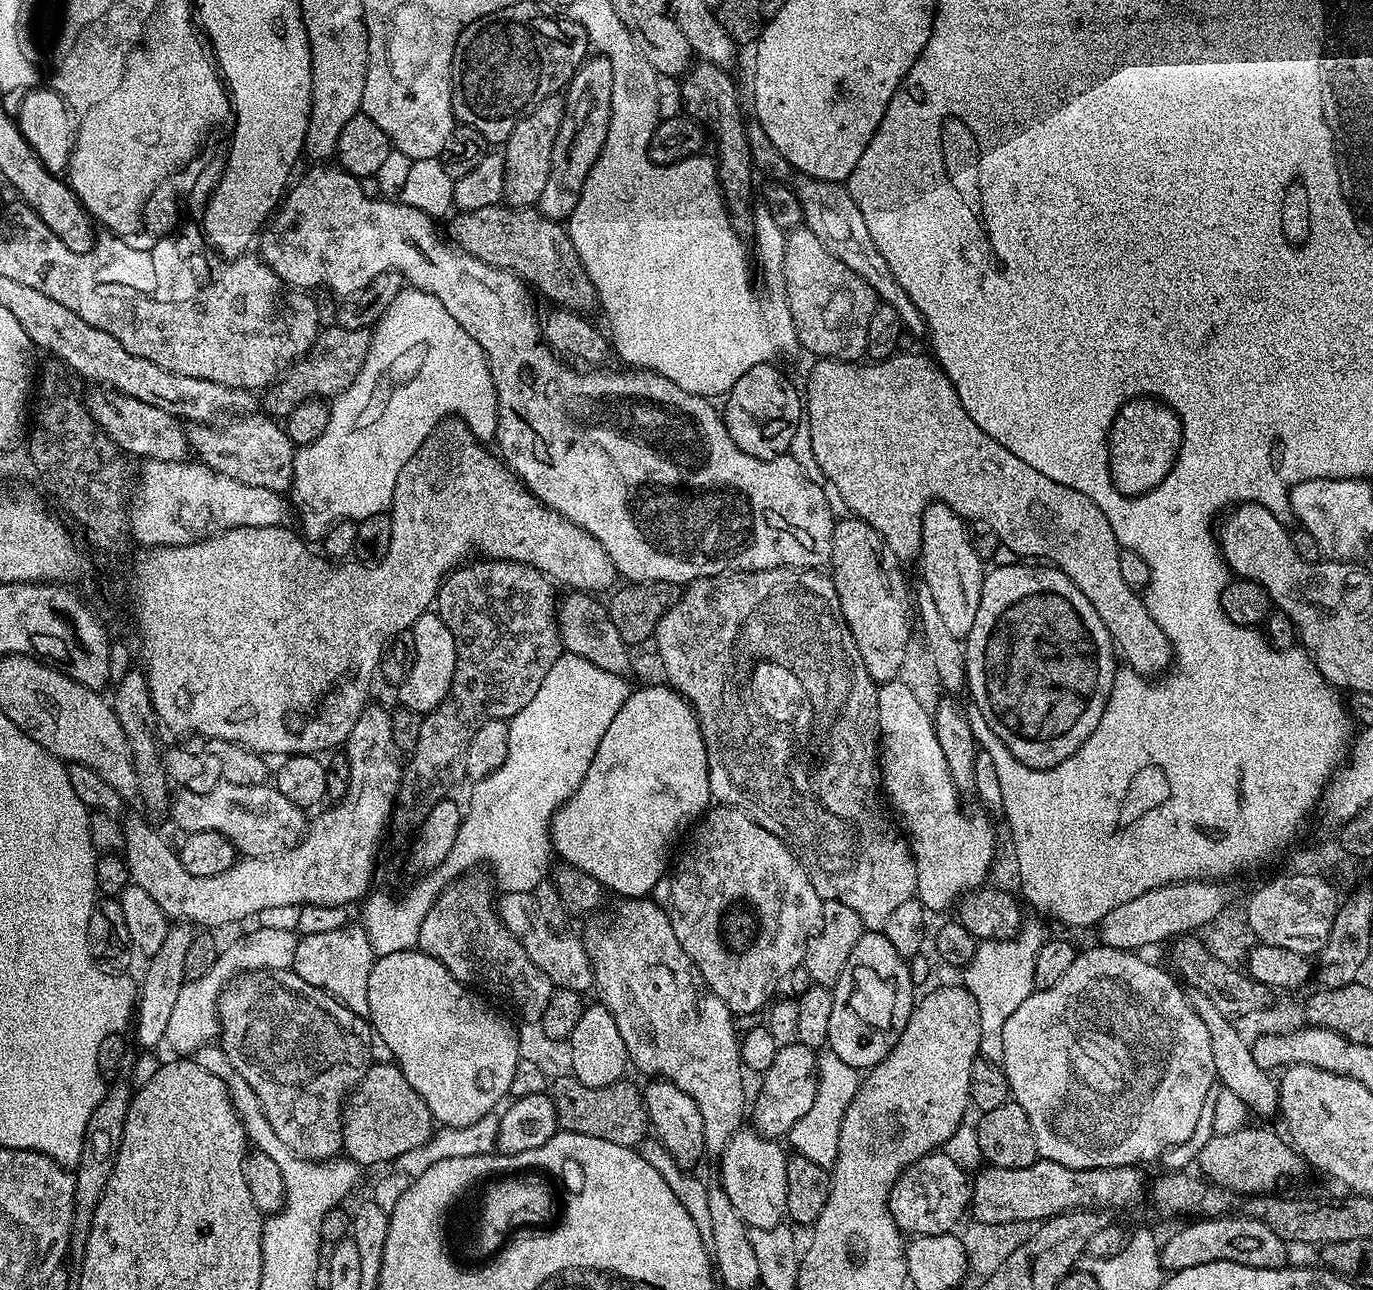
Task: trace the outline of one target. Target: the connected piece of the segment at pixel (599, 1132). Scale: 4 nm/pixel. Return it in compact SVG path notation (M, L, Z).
M565 1074L551 1081L550 1095L557 1110L559 1127L566 1132L586 1134L590 1138L602 1138L606 1142L621 1144L627 1148L639 1145L649 1131L648 1111L644 1094L639 1087L627 1084L621 1078L610 1086L586 1086L577 1076Z

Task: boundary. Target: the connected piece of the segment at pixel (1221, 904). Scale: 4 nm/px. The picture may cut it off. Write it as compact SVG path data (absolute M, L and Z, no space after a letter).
M1205 878L1203 880L1179 880L1177 884L1167 884L1158 886L1154 890L1146 890L1146 894L1138 894L1138 898L1130 898L1130 902L1122 902L1122 906L1114 906L1110 914L1100 921L1098 931L1100 931L1099 943L1105 948L1123 948L1125 950L1144 950L1151 944L1160 944L1179 938L1185 934L1196 934L1202 926L1210 919L1217 917L1223 908L1231 905L1232 888L1228 882L1221 882L1216 878Z

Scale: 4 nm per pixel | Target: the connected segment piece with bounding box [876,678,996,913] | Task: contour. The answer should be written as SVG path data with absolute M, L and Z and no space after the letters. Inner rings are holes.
M900 678L886 680L876 689L880 723L878 744L882 749L883 759L884 756L888 759L888 773L885 776L883 773L882 788L890 808L892 803L891 811L898 817L899 827L912 849L912 857L916 859L916 896L929 913L940 912L952 903L953 907L969 892L985 887L987 880L984 879L987 878L988 871L992 868L992 859L996 856L996 832L988 824L971 824L968 821L968 816L960 805L962 793L954 786L954 778L950 778L950 766L946 766L942 746L938 746L938 734L932 725L932 712L924 709L915 690L902 681Z

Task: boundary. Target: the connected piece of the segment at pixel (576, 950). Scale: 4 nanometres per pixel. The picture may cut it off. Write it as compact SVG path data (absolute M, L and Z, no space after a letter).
M504 892L498 900L498 911L500 920L514 938L530 954L534 961L548 977L552 979L556 988L574 990L581 994L587 993L587 988L591 989L594 984L592 975L592 959L588 956L588 951L584 949L584 941L579 935L563 936L548 921L548 919L538 910L538 902L535 895L530 892Z

